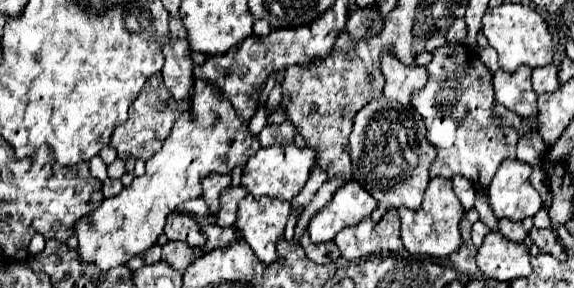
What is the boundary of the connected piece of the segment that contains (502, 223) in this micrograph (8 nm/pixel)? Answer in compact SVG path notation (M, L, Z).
M499 220L499 232L505 236L505 238L509 238L509 240L513 240L513 242L523 242L525 238L527 238L527 232L523 230L523 226L521 226L521 222L513 222L513 220Z

